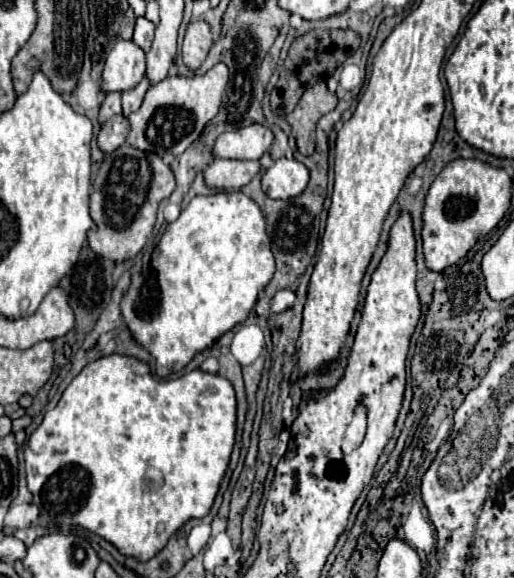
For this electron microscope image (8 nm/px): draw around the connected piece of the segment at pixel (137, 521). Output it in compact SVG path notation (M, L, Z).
M111 354L103 356L95 362L89 362L75 378L73 382L65 388L61 400L53 410L49 410L43 416L41 426L31 434L27 446L25 446L25 466L27 466L27 484L33 494L33 502L39 508L41 516L45 518L47 524L51 526L67 526L67 524L77 524L83 526L113 546L121 554L135 556L139 560L151 560L155 554L159 554L169 538L191 518L203 518L209 514L213 500L217 496L219 484L225 476L229 456L233 452L235 444L235 422L237 422L237 402L235 402L235 390L231 382L219 374L209 374L203 370L193 370L187 372L175 380L155 380L149 372L149 366L141 360L133 360L133 356L123 356L123 354Z

